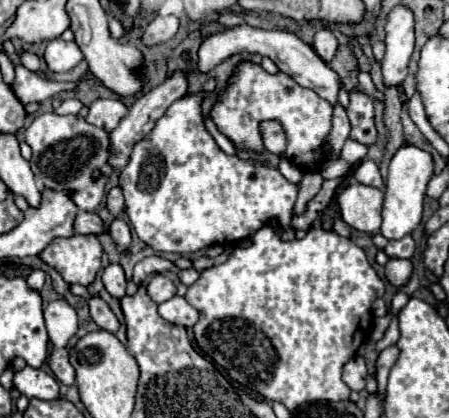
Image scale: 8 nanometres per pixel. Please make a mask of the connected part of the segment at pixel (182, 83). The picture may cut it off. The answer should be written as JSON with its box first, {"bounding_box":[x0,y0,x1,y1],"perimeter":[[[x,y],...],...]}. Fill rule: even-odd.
{"bounding_box":[109,72,187,168],"perimeter":[[[175,72],[171,78],[167,78],[165,82],[161,82],[157,88],[149,90],[147,94],[143,94],[143,96],[129,108],[127,116],[125,116],[125,118],[121,120],[121,124],[111,132],[113,156],[109,158],[109,164],[111,164],[113,168],[123,168],[123,166],[127,164],[133,146],[135,146],[139,140],[143,140],[143,138],[151,132],[151,128],[155,126],[155,122],[165,114],[165,110],[167,110],[175,100],[179,100],[179,98],[185,96],[185,90],[187,90],[187,80],[185,80],[185,76],[183,76],[181,72]]]}

